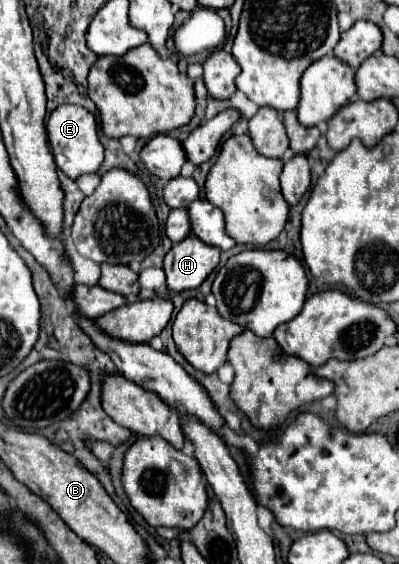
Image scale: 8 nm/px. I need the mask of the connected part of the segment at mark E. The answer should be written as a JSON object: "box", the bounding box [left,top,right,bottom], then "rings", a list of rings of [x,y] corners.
{"box":[47,106,103,180],"rings":[[[61,106],[53,114],[49,114],[47,122],[47,136],[49,146],[55,156],[55,164],[69,176],[71,180],[77,180],[83,174],[95,174],[103,162],[103,144],[97,136],[97,120],[95,116],[81,108],[81,106]]]}

